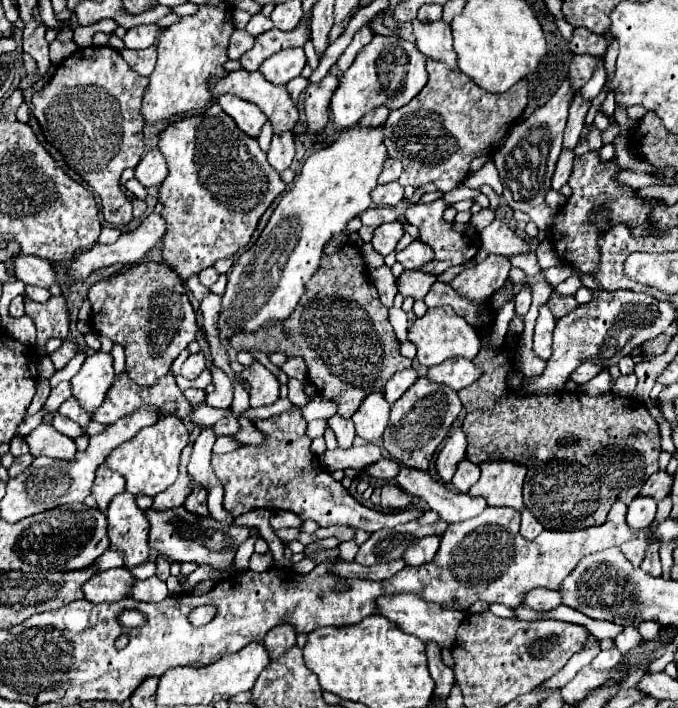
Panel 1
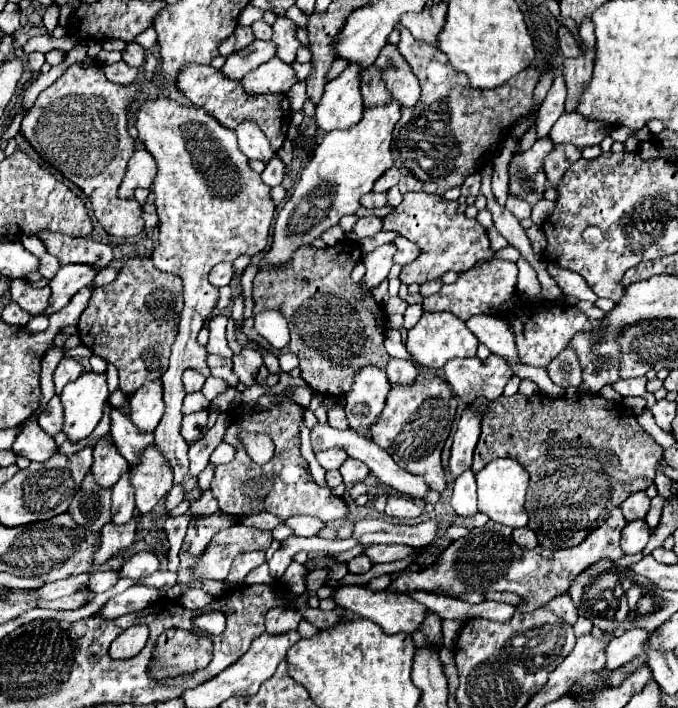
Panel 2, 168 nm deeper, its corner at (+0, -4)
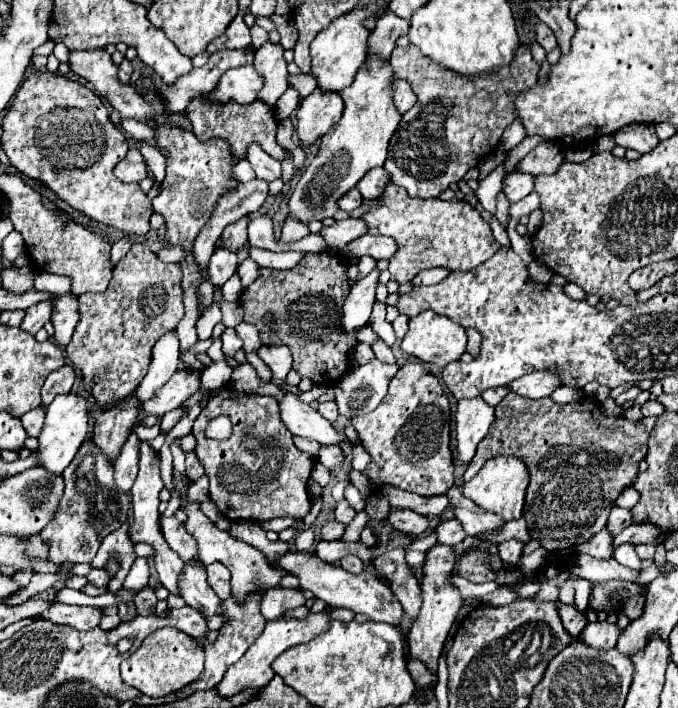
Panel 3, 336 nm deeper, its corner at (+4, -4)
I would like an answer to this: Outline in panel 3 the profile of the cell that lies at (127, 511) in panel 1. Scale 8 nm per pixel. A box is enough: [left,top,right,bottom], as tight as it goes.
[114,432,140,492]

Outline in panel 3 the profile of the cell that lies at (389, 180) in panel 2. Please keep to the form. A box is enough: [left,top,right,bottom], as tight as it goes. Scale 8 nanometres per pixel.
[358,168,388,200]

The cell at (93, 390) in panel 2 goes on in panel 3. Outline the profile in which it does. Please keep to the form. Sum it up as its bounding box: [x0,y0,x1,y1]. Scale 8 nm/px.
[36,394,88,474]

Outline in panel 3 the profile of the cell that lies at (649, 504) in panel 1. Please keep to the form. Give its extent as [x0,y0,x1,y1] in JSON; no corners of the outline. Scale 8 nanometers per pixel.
[614,544,642,570]

